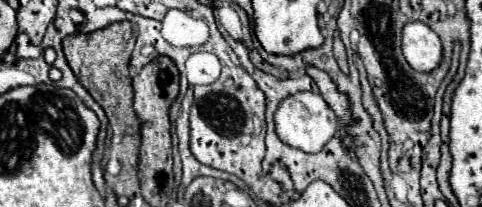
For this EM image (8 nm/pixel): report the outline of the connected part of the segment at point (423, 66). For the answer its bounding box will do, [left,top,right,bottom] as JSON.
[402,21,442,73]

